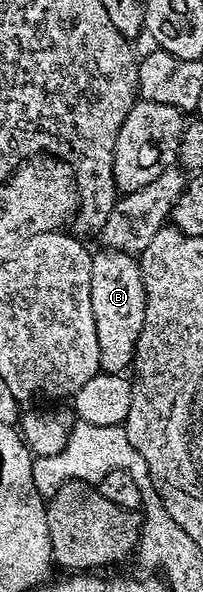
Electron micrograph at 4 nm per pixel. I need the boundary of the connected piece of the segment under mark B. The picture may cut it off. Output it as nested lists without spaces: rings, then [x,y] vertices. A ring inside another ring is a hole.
[[[106,247],[100,250],[100,253],[96,252],[91,258],[91,298],[93,323],[97,327],[99,368],[105,373],[123,373],[132,368],[135,360],[135,344],[145,323],[145,278],[140,262],[132,254]]]

